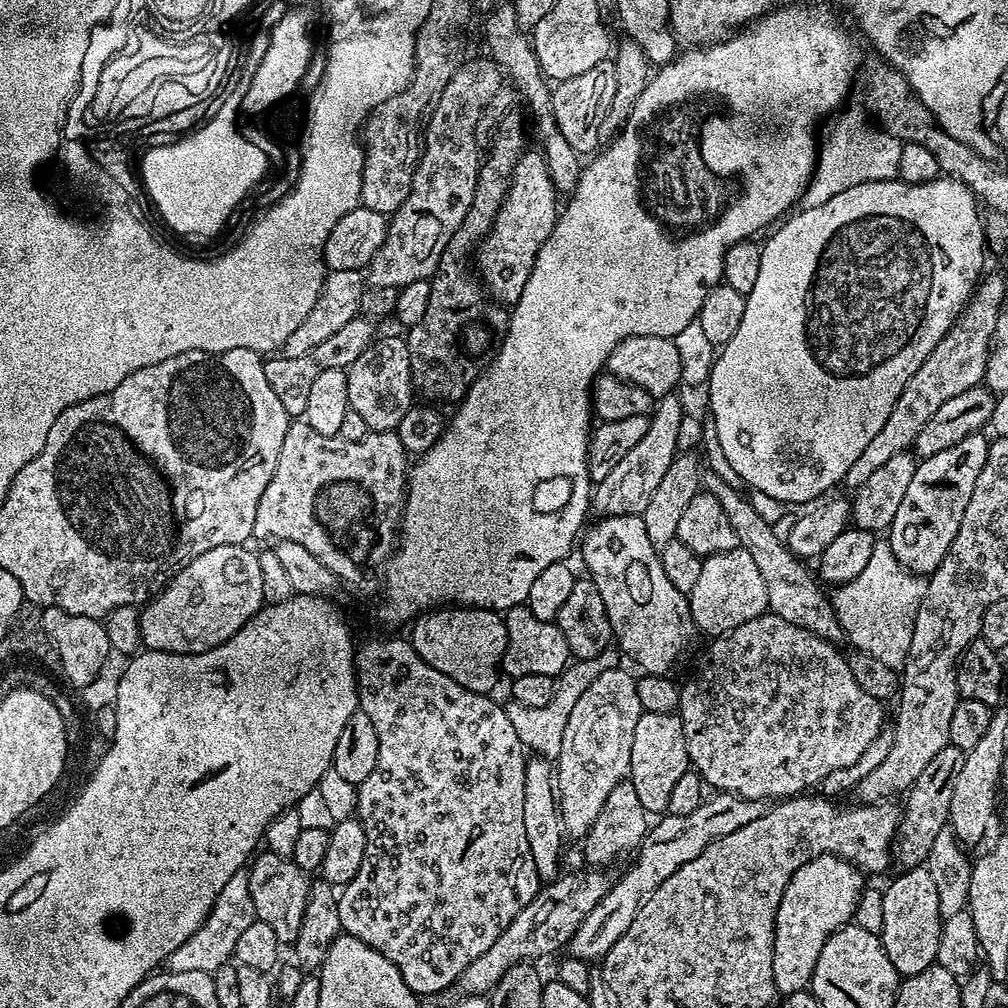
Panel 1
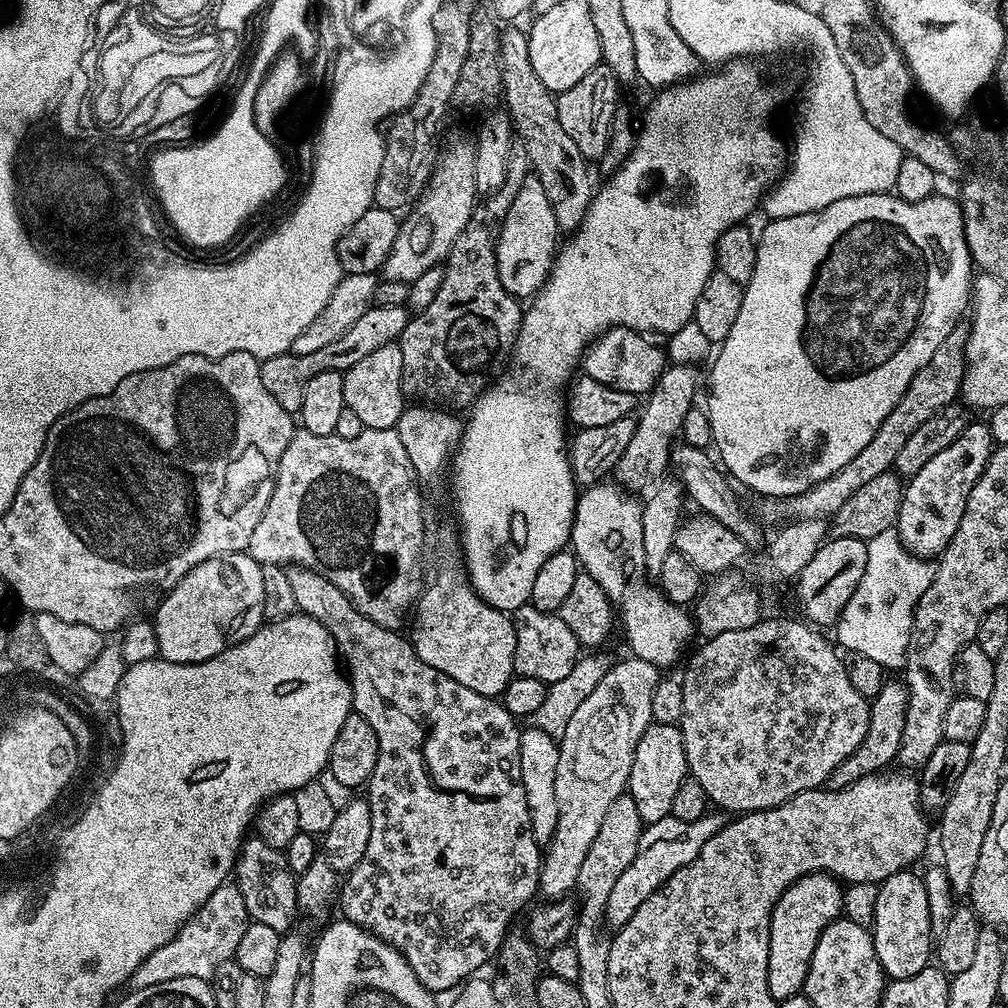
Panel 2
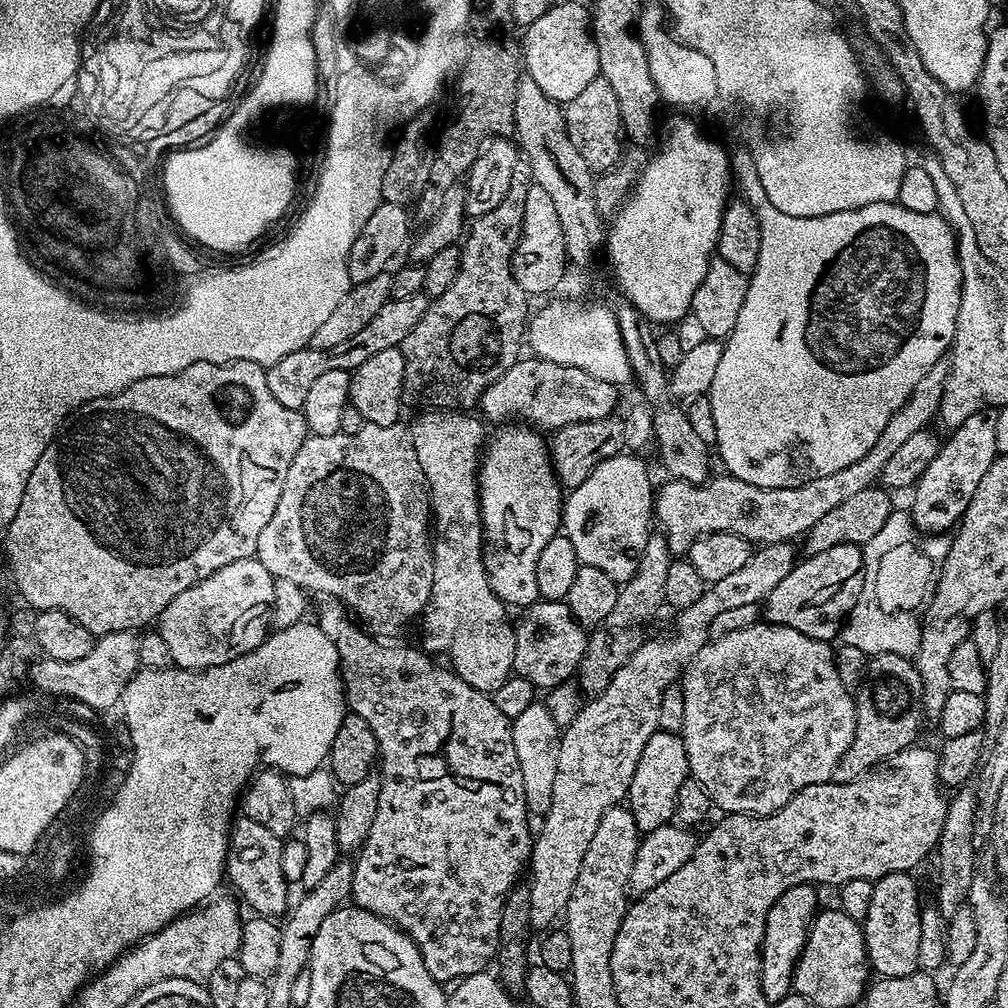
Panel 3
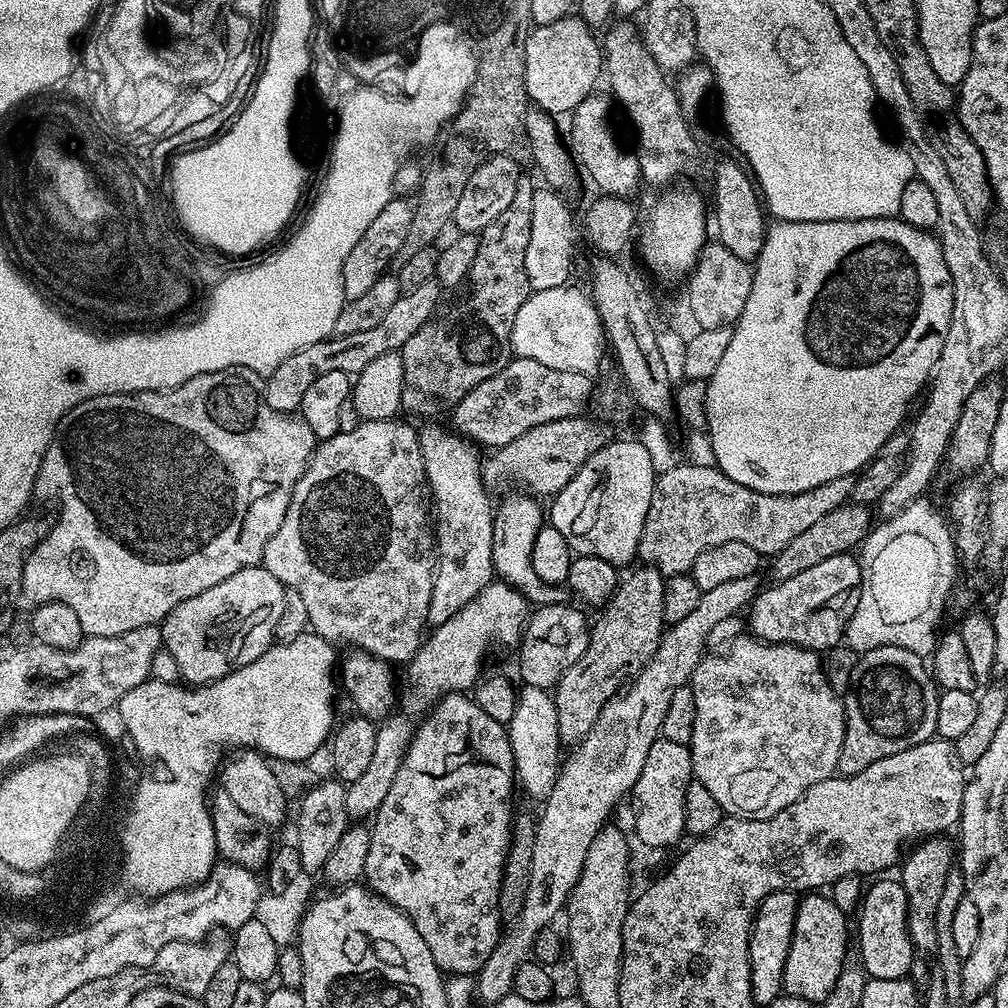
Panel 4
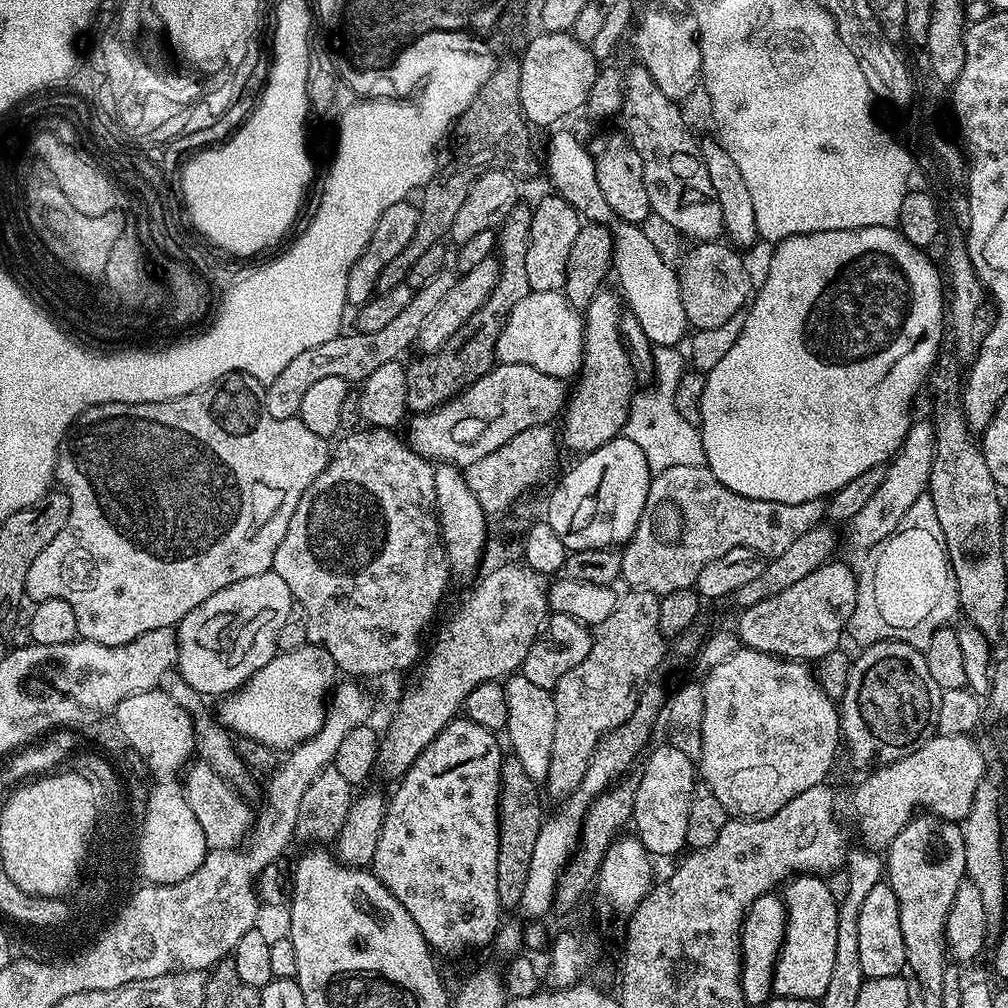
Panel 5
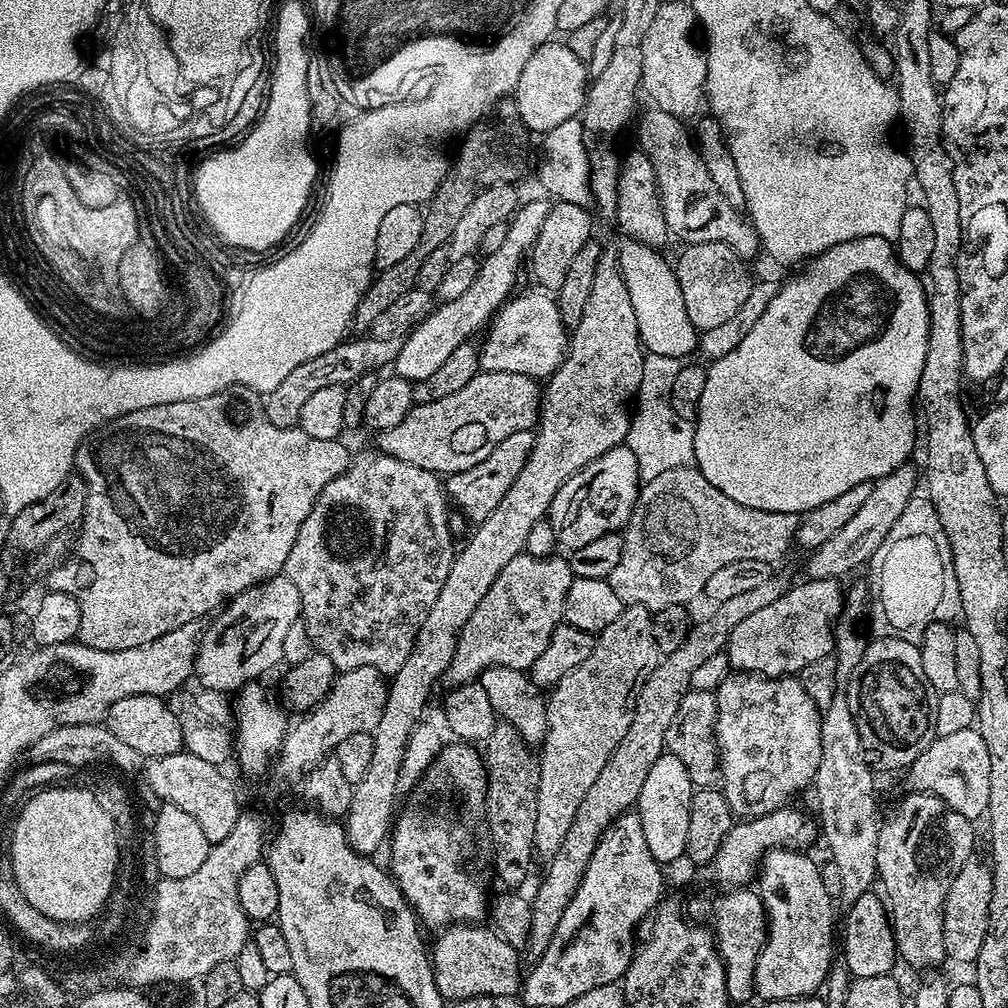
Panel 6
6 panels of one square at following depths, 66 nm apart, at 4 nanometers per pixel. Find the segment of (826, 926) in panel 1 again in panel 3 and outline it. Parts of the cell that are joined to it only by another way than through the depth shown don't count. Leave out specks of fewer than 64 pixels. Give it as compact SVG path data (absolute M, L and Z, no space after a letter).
M811 884L794 886L786 890L786 894L782 894L782 898L778 898L778 902L774 902L774 906L770 906L766 914L766 934L760 948L760 977L762 994L766 994L769 1005L775 1006L782 1002L782 998L793 991L792 975L818 911L816 892L817 889Z

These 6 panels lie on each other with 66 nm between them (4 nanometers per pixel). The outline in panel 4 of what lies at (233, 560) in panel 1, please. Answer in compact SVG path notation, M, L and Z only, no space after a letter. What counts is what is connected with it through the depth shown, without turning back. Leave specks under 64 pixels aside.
M262 566L238 570L238 574L230 574L226 582L218 582L218 586L210 586L210 590L194 594L194 598L186 598L186 602L170 610L170 614L159 625L163 651L174 654L174 662L178 662L181 677L189 685L214 682L236 668L254 662L273 643L276 623L284 613L285 591L284 584Z

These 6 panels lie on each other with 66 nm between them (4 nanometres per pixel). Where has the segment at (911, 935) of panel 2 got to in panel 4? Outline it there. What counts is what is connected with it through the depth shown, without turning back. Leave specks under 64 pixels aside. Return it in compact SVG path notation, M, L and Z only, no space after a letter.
M880 878L876 885L864 893L858 909L860 916L860 957L859 963L865 973L874 980L903 980L914 968L912 952L914 945L908 933L908 903L906 890L899 879Z

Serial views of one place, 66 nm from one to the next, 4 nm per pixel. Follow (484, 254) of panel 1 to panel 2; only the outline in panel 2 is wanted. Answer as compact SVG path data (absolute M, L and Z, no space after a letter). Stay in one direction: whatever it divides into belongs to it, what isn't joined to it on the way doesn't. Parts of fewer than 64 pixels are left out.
M535 178L525 180L518 190L518 198L514 198L510 214L506 214L496 243L498 278L511 296L531 298L547 282L558 251L556 236L558 237L556 215L550 206L550 198L546 198L546 190Z

